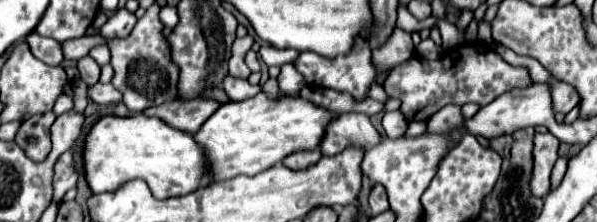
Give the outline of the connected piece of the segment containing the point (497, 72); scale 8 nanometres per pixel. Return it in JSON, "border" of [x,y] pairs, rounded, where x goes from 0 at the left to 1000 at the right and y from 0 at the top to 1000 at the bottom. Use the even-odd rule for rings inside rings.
{"border":[[[777,198],[750,243],[740,243],[734,270],[710,270],[704,252],[690,252],[680,279],[667,288],[643,378],[643,405],[657,441],[673,450],[673,514],[683,550],[690,541],[717,541],[730,495],[744,468],[784,468],[797,459],[801,477],[814,477],[824,441],[838,432],[844,405],[888,387],[891,360],[878,306],[861,306],[848,288],[827,225],[817,225],[804,198]]]}

